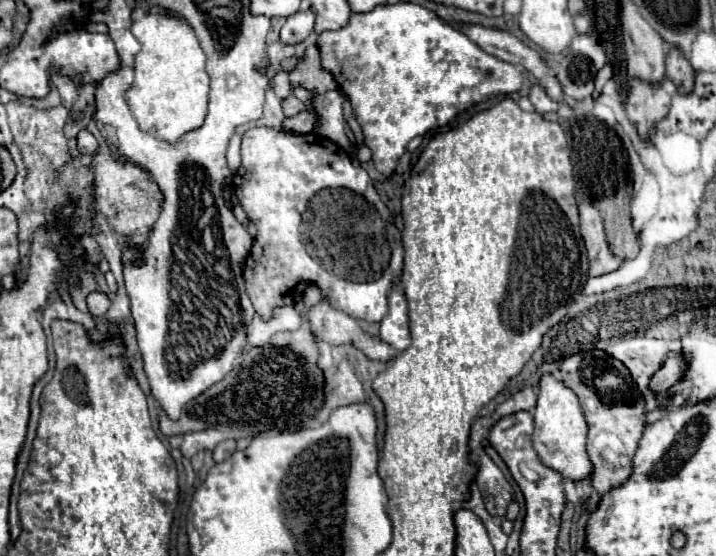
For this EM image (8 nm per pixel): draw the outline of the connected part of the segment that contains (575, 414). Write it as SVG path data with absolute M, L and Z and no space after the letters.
M545 374L539 382L539 400L535 408L535 432L533 432L533 448L541 462L559 472L567 480L585 480L593 472L593 464L585 450L587 440L587 422L583 418L579 400L575 398L575 392L563 382L555 380L551 374Z

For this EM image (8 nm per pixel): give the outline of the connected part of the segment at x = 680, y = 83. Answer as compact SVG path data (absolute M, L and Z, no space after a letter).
M671 48L667 56L667 78L675 84L679 94L689 94L693 90L695 72L691 70L687 58L683 58L683 54L679 54L675 48Z

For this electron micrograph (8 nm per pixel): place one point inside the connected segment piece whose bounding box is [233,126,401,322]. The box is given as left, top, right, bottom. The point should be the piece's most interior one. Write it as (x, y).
(281, 171)

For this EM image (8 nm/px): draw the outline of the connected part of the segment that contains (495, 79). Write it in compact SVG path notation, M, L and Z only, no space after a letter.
M399 2L393 4L393 6L385 4L385 6L377 6L375 10L365 12L365 14L353 14L351 20L349 20L343 28L339 28L339 30L329 30L329 32L319 34L317 48L319 48L321 58L323 58L323 68L329 70L329 72L335 76L341 92L351 98L355 116L357 116L361 128L363 128L363 134L365 134L365 144L367 144L367 146L371 148L371 152L373 152L375 168L377 168L383 176L387 176L387 178L395 172L397 162L399 162L401 154L405 152L407 142L409 142L411 138L423 136L427 130L431 130L431 128L435 128L435 126L445 126L445 124L449 124L449 122L455 118L455 114L467 110L467 108L469 108L471 104L475 104L475 102L481 102L481 100L485 100L485 98L493 98L493 96L497 96L497 94L513 94L513 92L517 92L517 90L521 88L521 84L523 84L523 74L521 74L521 70L519 70L517 66L507 64L507 62L503 62L503 60L499 60L499 58L483 52L483 50L481 50L479 46L475 46L461 30L457 30L457 28L451 26L451 24L445 24L439 16L429 14L427 8L411 2Z

